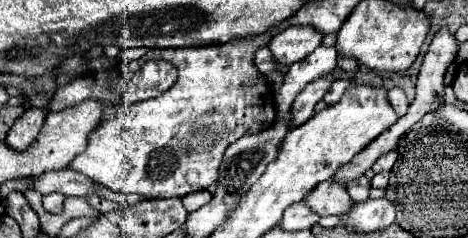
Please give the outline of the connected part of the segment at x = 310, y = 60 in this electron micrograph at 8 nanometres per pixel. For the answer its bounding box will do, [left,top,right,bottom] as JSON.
[276,46,338,122]

